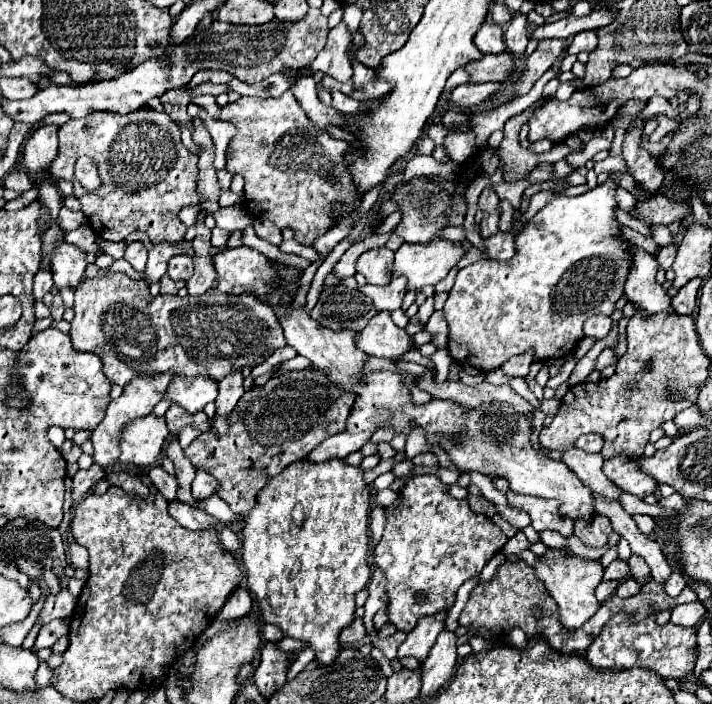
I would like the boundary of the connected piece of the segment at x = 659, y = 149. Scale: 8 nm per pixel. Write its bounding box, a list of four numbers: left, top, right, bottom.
[640,133,672,156]

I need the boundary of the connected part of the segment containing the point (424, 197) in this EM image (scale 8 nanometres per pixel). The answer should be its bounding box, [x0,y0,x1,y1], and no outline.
[393,178,451,244]

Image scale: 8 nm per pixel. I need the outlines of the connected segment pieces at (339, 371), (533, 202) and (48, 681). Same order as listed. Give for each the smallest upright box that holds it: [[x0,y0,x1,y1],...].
[[275,306,593,520],[513,191,557,230],[35,662,54,687]]

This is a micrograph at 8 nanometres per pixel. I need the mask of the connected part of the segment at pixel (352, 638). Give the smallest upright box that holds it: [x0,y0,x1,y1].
[339,618,367,644]

